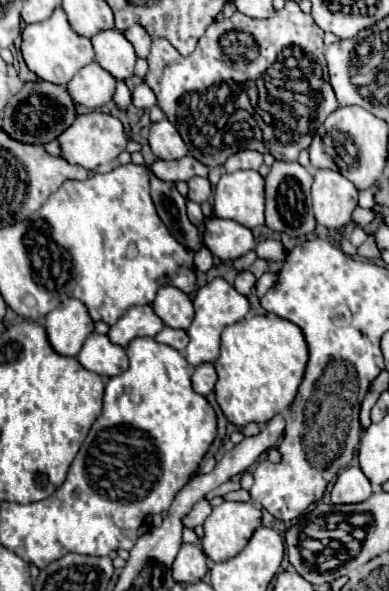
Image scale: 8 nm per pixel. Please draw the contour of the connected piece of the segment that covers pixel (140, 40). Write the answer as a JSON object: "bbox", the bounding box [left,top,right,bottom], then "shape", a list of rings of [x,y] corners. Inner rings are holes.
{"bbox":[125,26,151,58],"shape":[[[131,26],[131,28],[127,28],[125,32],[125,38],[133,44],[133,48],[135,48],[135,54],[139,56],[139,58],[147,58],[149,56],[149,46],[151,46],[151,36],[141,28],[141,26]]]}

